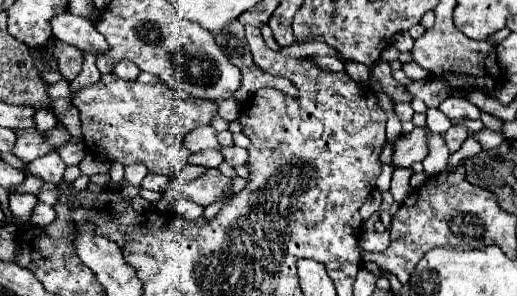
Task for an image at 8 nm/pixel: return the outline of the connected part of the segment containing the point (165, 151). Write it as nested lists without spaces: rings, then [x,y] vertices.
[[[104,74],[96,84],[80,90],[74,96],[74,104],[80,110],[84,144],[92,156],[102,156],[110,162],[120,162],[124,166],[142,162],[152,174],[166,174],[166,176],[172,176],[184,166],[188,166],[192,152],[182,146],[184,136],[196,130],[198,126],[208,126],[218,116],[218,106],[212,100],[194,98],[162,82],[156,82],[156,84],[142,84],[136,80],[126,82],[116,78],[116,74]]]

